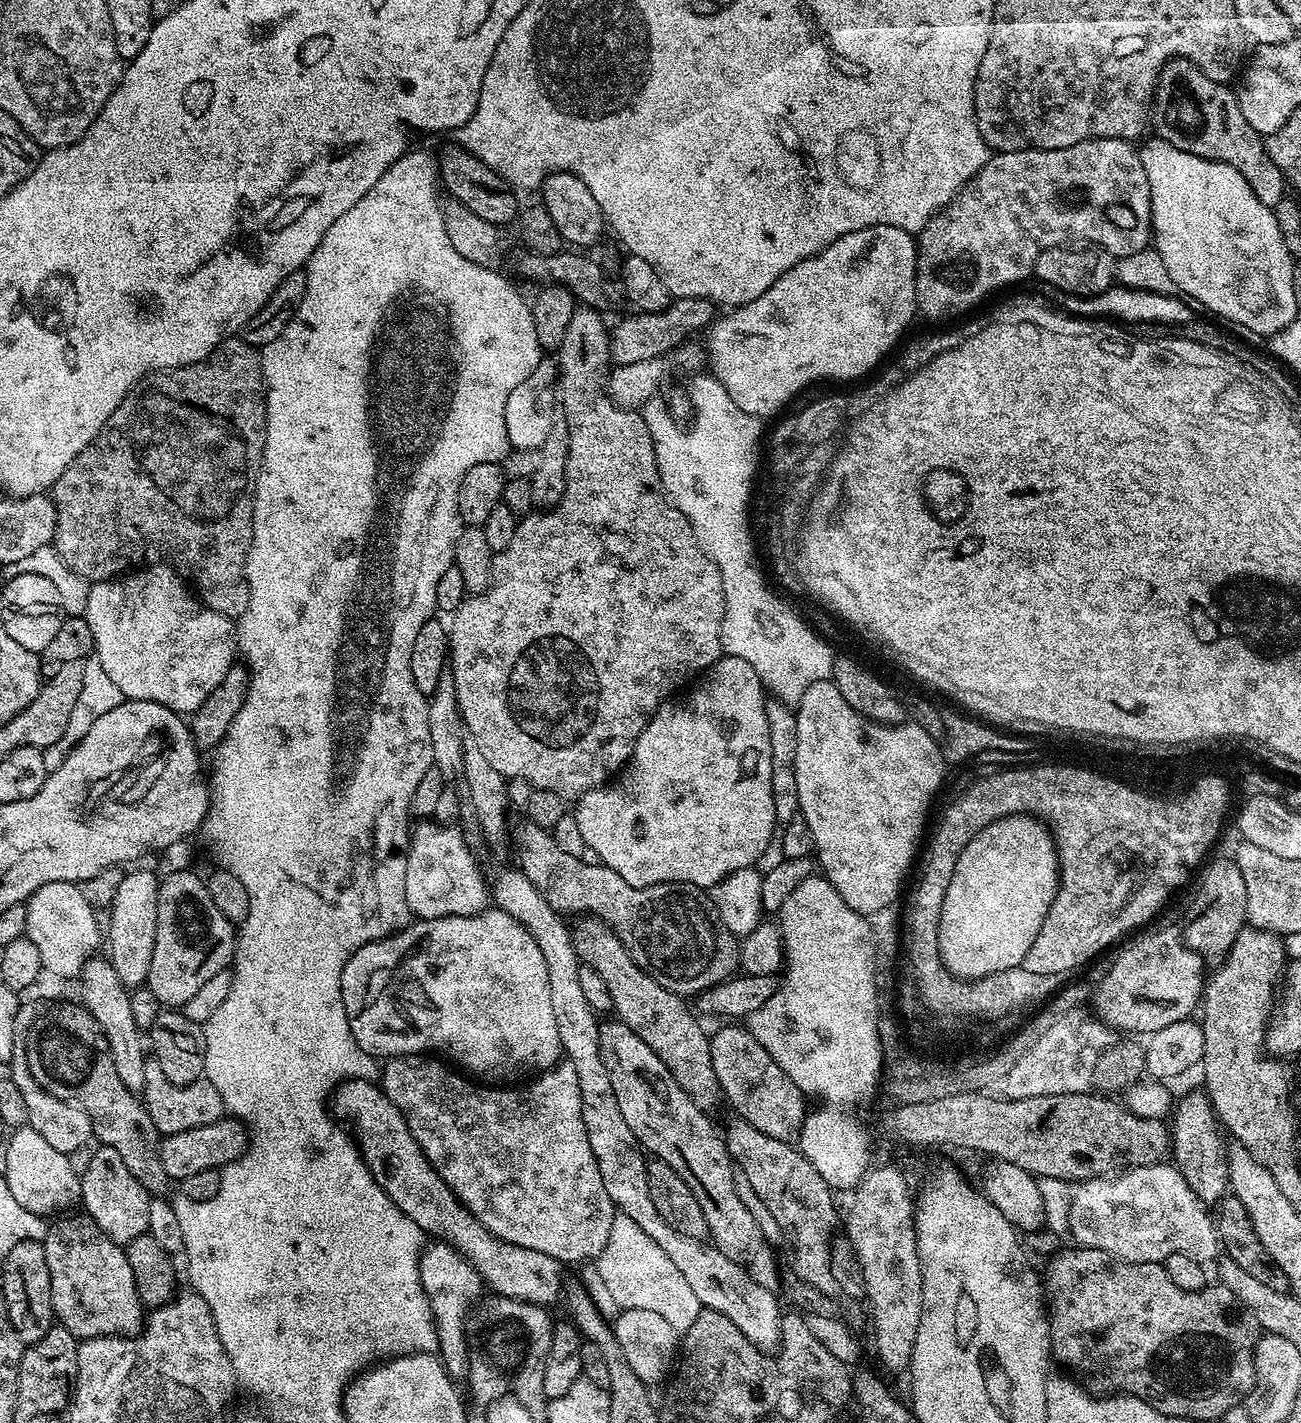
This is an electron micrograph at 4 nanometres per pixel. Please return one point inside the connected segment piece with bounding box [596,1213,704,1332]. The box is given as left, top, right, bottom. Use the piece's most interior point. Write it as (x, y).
(636, 1273)

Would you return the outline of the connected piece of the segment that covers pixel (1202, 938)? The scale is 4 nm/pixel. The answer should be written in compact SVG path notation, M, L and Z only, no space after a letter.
M1235 859L1211 860L1203 865L1199 873L1200 885L1188 908L1192 921L1183 925L1182 935L1188 948L1199 954L1205 965L1219 966L1234 944L1234 938L1238 938L1238 934L1246 926L1246 882L1242 879L1242 870L1238 870Z

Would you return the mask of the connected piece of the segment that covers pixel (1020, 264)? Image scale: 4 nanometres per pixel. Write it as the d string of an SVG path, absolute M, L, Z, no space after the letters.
M1098 138L1078 142L1074 146L1066 146L1058 150L1042 150L1031 148L1021 152L997 152L989 155L986 166L978 170L978 174L968 184L964 185L956 197L946 207L932 217L922 231L918 233L918 247L916 249L916 306L919 315L929 316L936 320L939 316L952 316L955 312L964 312L975 306L979 300L987 298L991 292L1004 288L1007 284L1016 284L1027 276L1033 275L1038 254L1048 248L1058 248L1069 242L1087 242L1089 245L1102 248L1112 253L1113 257L1138 254L1149 247L1152 235L1152 203L1150 202L1150 182L1146 178L1146 170L1142 170L1140 153L1135 143L1118 138Z

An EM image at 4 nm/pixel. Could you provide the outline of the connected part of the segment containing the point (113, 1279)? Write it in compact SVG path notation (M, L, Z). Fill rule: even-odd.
M60 1214L49 1223L46 1230L46 1238L42 1241L46 1250L46 1266L50 1266L50 1302L52 1303L52 1315L58 1321L59 1327L70 1330L80 1340L89 1340L94 1336L134 1336L146 1323L146 1308L138 1298L138 1290L134 1286L134 1270L130 1270L128 1253L115 1240L111 1240L102 1229L90 1219L87 1214L80 1216L68 1216L72 1214Z

